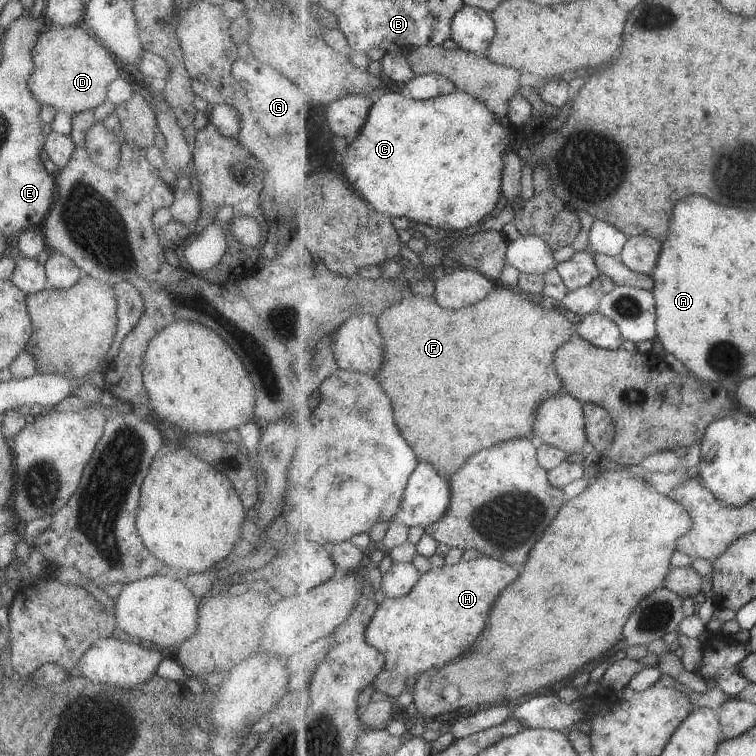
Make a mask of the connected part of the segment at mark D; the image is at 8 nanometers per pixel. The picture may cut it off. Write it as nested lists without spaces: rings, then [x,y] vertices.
[[[73,25],[51,28],[39,34],[31,58],[33,72],[27,80],[31,96],[40,106],[47,104],[70,115],[91,111],[107,98],[107,86],[124,74],[115,57],[90,32]]]

